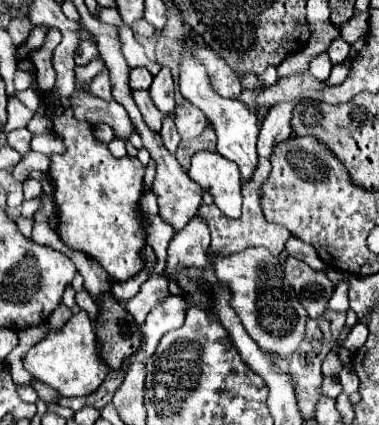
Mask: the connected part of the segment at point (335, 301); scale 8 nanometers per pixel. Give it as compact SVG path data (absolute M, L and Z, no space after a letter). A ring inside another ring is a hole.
M345 281L337 283L337 285L335 285L335 291L333 291L333 297L331 297L331 301L329 301L329 309L333 309L333 311L347 311L347 309L349 309L347 291L349 291L349 287L345 285Z

